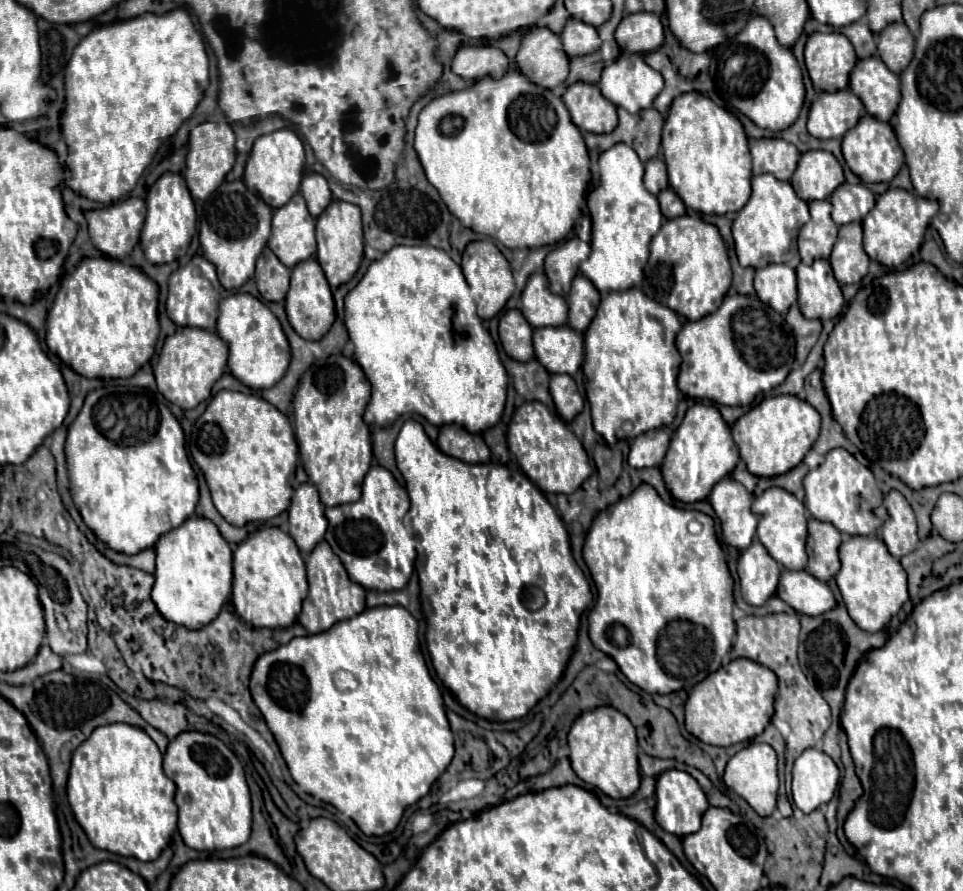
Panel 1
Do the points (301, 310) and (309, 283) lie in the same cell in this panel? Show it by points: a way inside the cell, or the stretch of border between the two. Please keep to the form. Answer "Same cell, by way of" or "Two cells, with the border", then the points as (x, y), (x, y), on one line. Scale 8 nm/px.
Same cell, by way of (311, 294)

